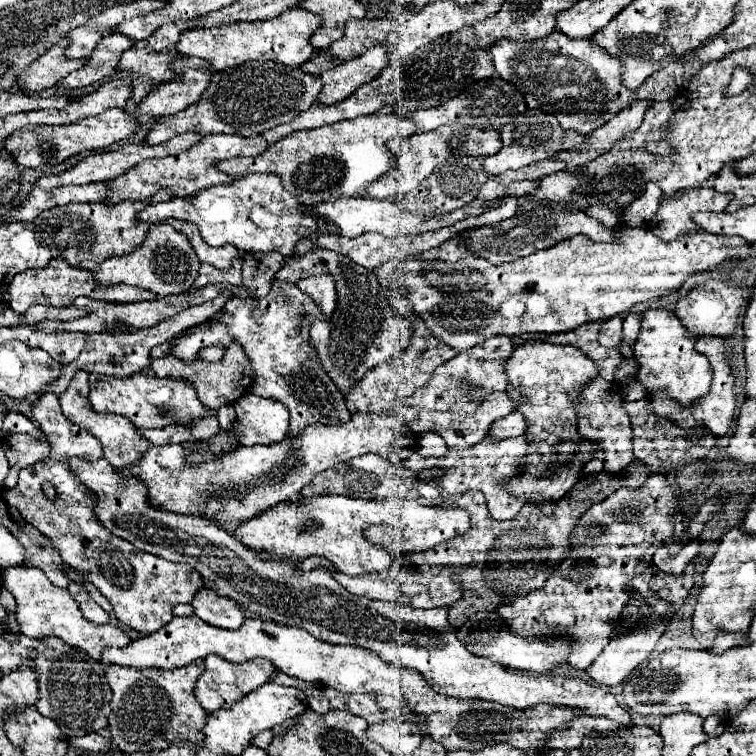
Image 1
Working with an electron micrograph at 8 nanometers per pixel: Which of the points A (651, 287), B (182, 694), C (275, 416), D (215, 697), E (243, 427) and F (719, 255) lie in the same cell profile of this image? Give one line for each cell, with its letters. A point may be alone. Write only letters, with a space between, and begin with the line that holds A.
A F
B
C E
D

